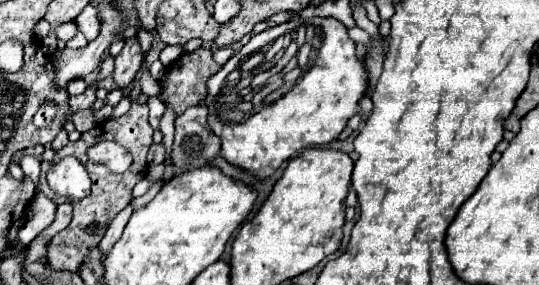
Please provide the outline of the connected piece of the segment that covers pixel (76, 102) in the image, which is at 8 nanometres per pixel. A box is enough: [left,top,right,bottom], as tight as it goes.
[68,84,96,116]

